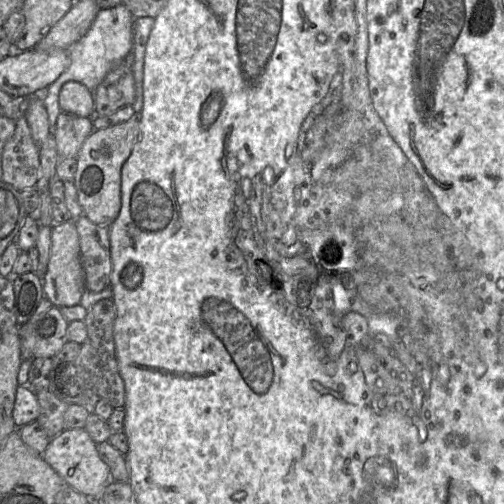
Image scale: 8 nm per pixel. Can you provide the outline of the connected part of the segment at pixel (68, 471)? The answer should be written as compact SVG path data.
M65 428L51 439L43 458L65 483L90 499L98 497L111 479L109 466L100 457L97 443L85 428Z

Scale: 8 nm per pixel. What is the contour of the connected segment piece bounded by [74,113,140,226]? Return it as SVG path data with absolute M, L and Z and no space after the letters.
M139 114L127 121L105 128L94 129L84 141L77 156L74 184L83 215L97 225L109 226L121 208L121 170L139 138Z

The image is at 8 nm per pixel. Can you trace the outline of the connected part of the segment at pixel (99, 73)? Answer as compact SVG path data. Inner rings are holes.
M121 3L114 7L100 9L87 33L70 47L70 64L67 69L52 83L44 93L42 100L49 117L49 131L55 137L56 120L62 112L59 105L59 92L68 81L77 81L85 85L93 95L94 109L90 115L95 119L95 94L98 85L103 81L108 72L131 53L133 47L133 15Z

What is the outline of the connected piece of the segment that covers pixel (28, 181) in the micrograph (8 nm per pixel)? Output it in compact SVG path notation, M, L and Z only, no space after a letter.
M22 115L15 121L14 134L3 148L2 181L19 191L36 187L39 169L39 146L32 138L26 117Z

